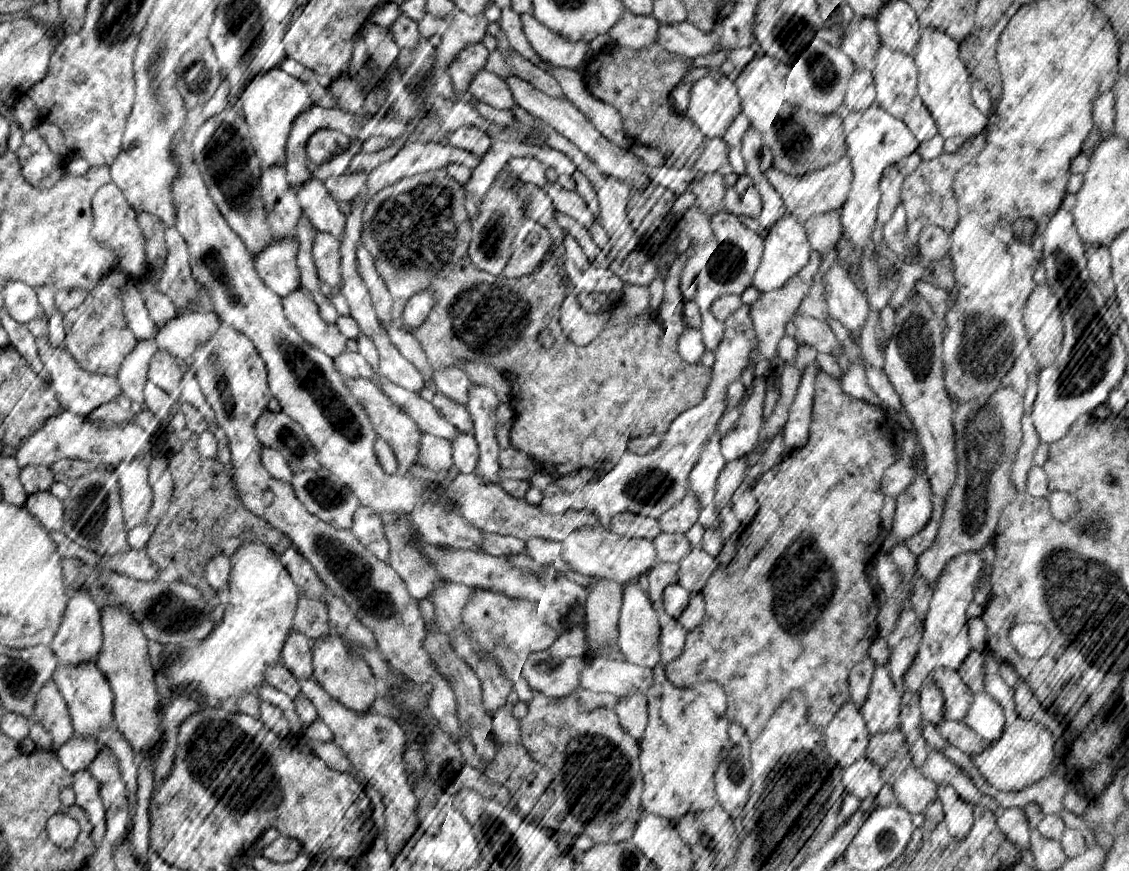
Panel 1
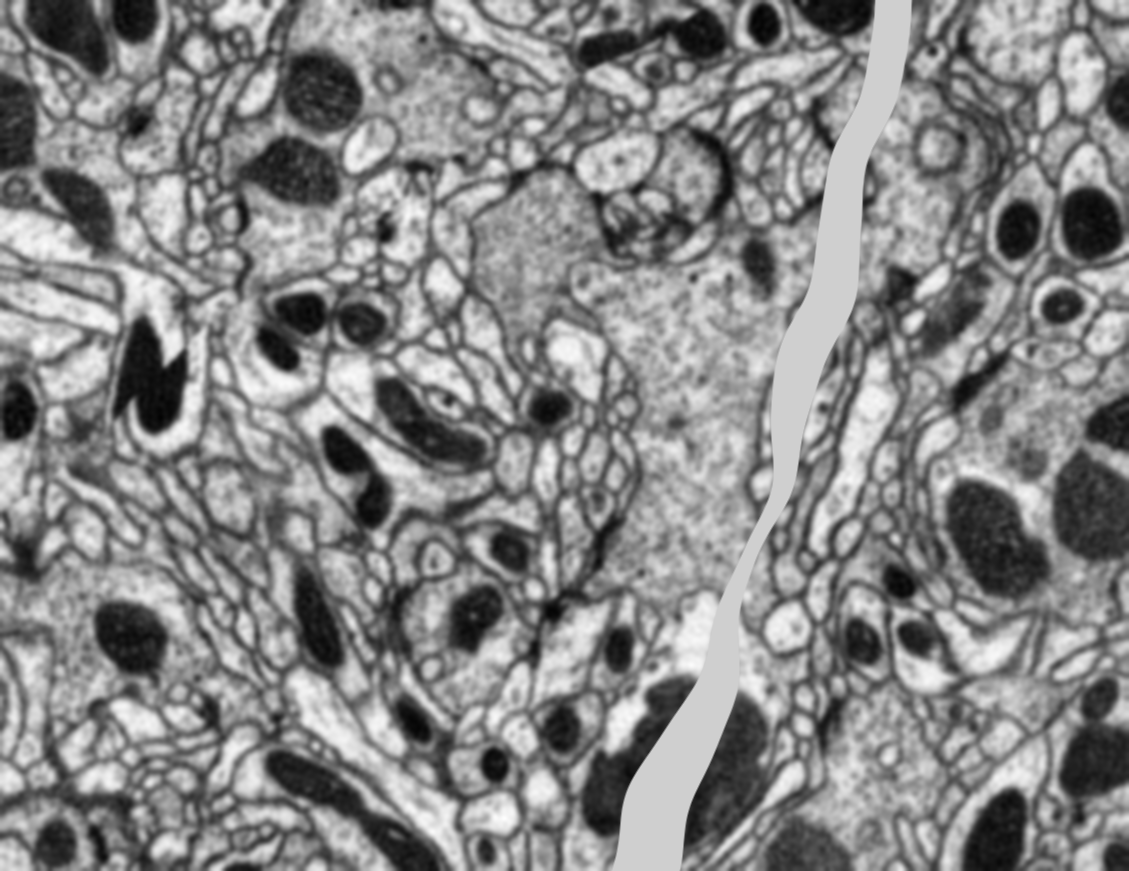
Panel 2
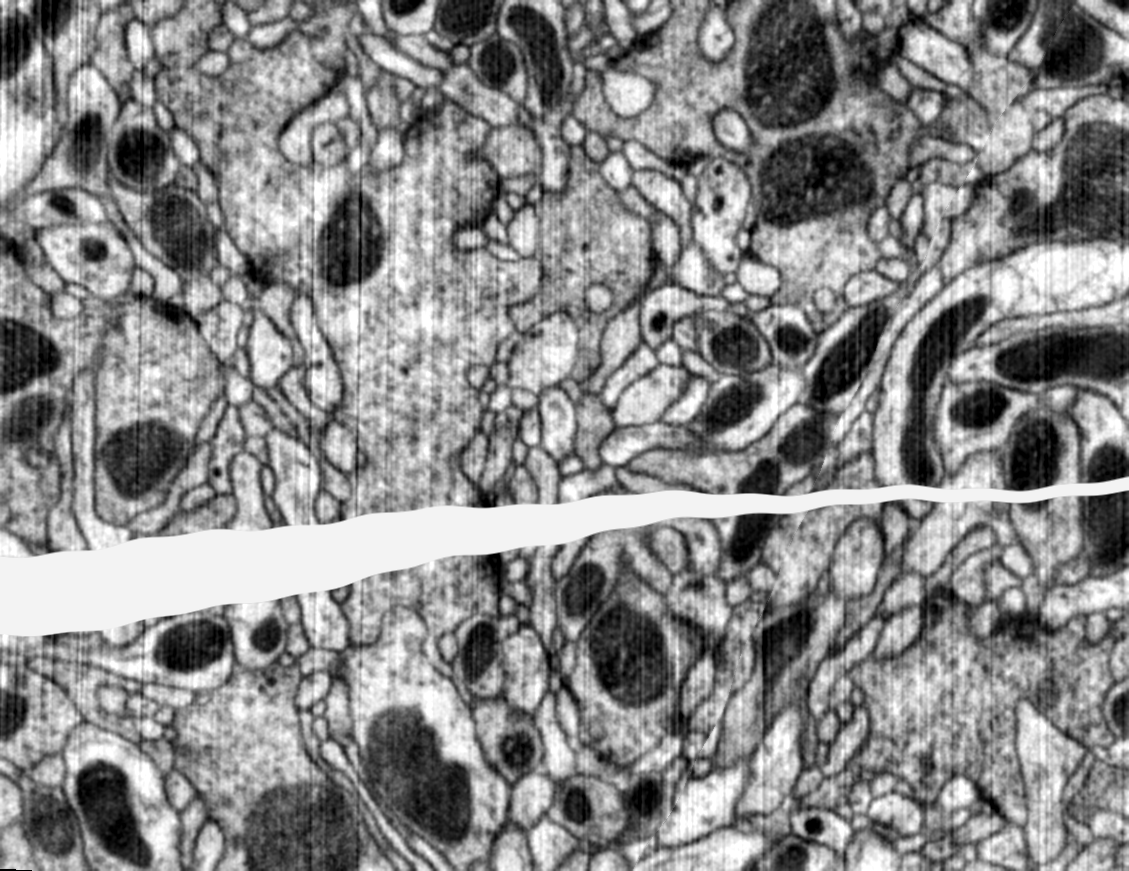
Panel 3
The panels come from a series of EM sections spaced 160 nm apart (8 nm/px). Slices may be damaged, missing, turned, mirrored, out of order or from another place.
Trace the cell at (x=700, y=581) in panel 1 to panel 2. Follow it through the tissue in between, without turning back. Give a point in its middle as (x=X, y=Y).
(x=597, y=453)

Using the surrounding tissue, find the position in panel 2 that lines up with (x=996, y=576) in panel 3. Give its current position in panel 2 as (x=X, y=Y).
(x=72, y=477)

